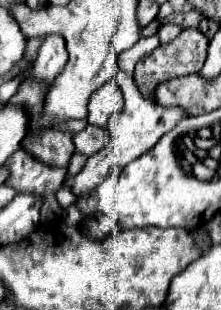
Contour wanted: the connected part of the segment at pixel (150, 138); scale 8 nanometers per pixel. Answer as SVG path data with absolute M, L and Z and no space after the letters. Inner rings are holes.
M119 69L114 79L123 93L125 101L124 109L120 113L111 115L108 120L106 127L108 130L108 139L110 139L108 145L104 149L100 149L96 155L88 157L86 167L76 177L72 177L72 179L66 181L68 185L74 187L76 195L80 195L84 191L90 191L96 185L100 185L108 173L113 173L113 179L118 179L120 176L119 171L120 173L122 172L126 163L130 163L132 159L140 157L144 151L148 151L150 147L154 147L156 141L164 133L168 133L180 119L186 117L186 111L180 105L176 105L176 107L174 105L164 107L164 105L160 105L160 103L156 103L152 99L144 99L144 95L142 95L136 86L133 77L124 73L123 70Z

